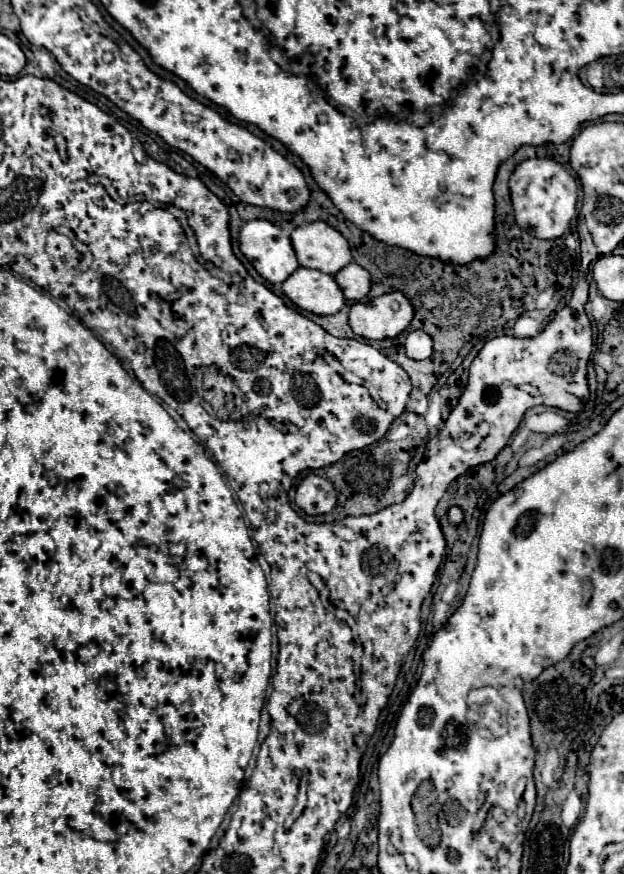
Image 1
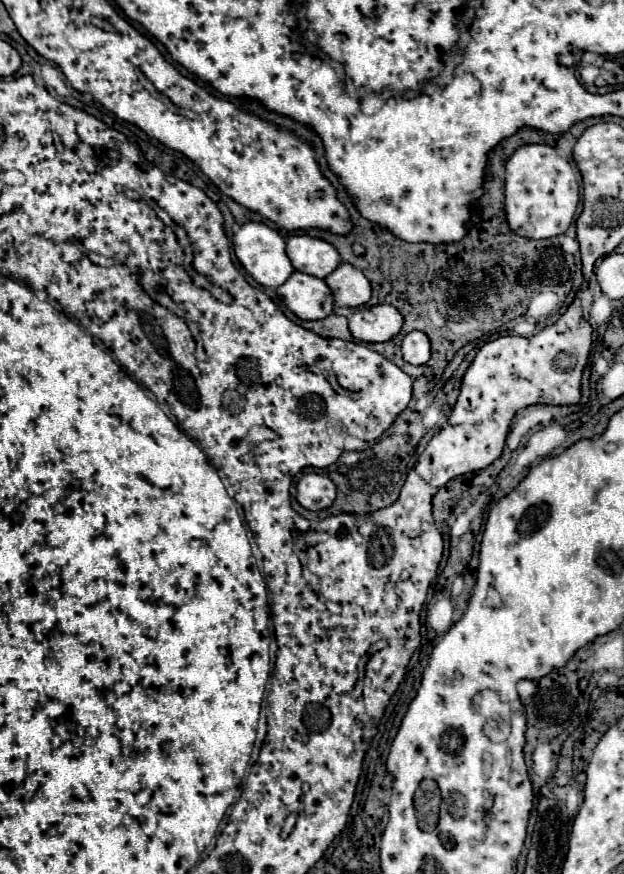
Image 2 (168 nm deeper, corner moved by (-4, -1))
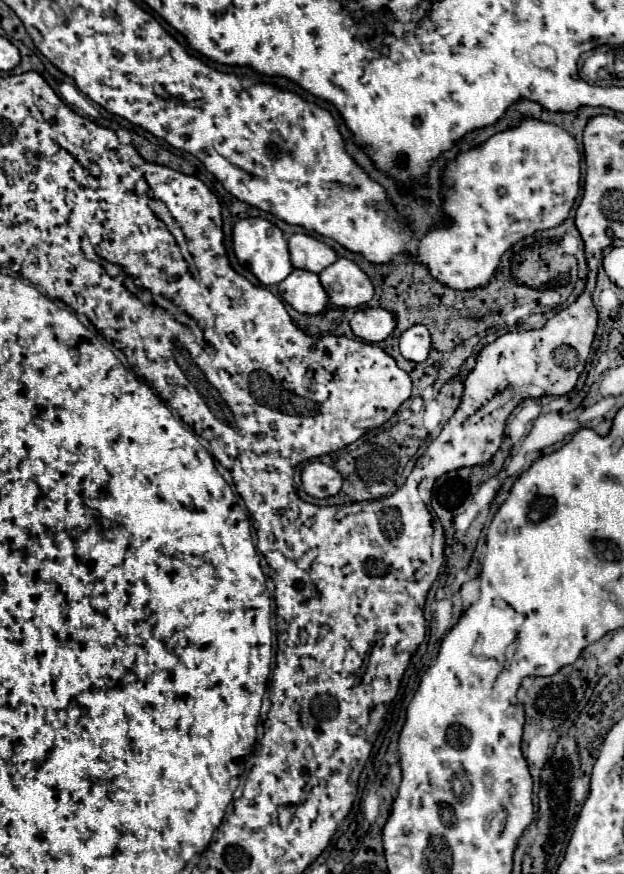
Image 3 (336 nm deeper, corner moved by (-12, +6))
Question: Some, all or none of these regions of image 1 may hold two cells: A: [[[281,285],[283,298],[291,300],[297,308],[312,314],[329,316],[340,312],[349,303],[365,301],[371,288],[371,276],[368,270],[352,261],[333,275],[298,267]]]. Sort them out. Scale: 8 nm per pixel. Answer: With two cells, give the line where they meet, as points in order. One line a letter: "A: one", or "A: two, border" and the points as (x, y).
A: two, border (333, 275), (335, 284), (349, 302)

